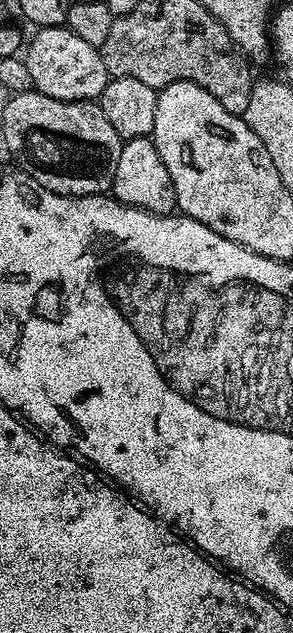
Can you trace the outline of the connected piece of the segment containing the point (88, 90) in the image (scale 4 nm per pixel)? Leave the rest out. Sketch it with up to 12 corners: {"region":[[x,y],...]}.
{"region":[[66,25],[25,47],[32,88],[57,101],[98,100],[102,50]]}

